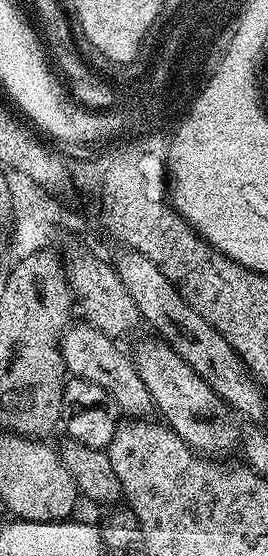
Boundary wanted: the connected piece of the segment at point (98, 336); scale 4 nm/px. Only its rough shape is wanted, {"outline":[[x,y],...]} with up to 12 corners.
{"outline":[[86,322],[59,348],[68,376],[109,393],[120,412],[148,418],[155,402],[134,358]]}

